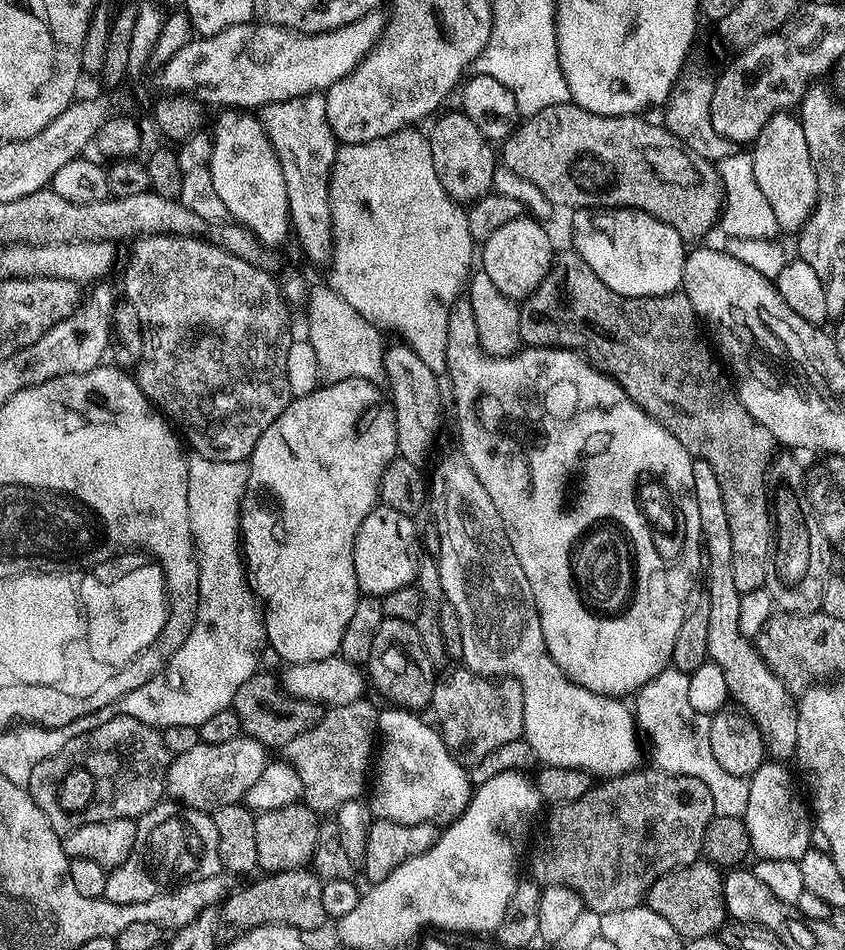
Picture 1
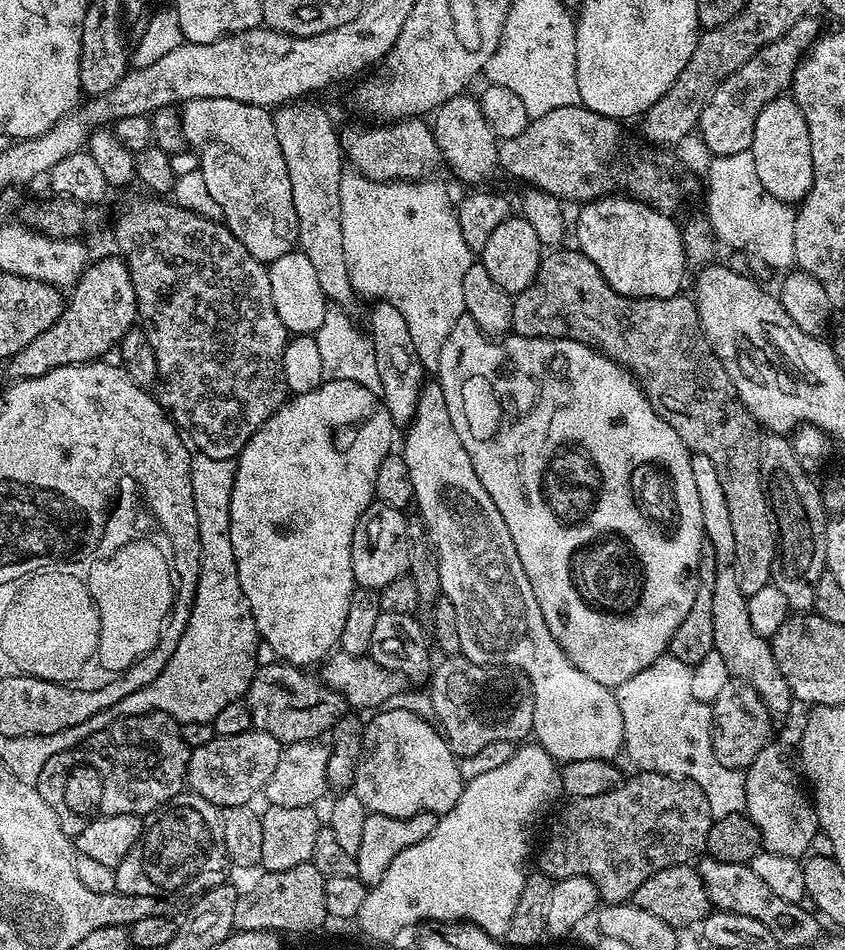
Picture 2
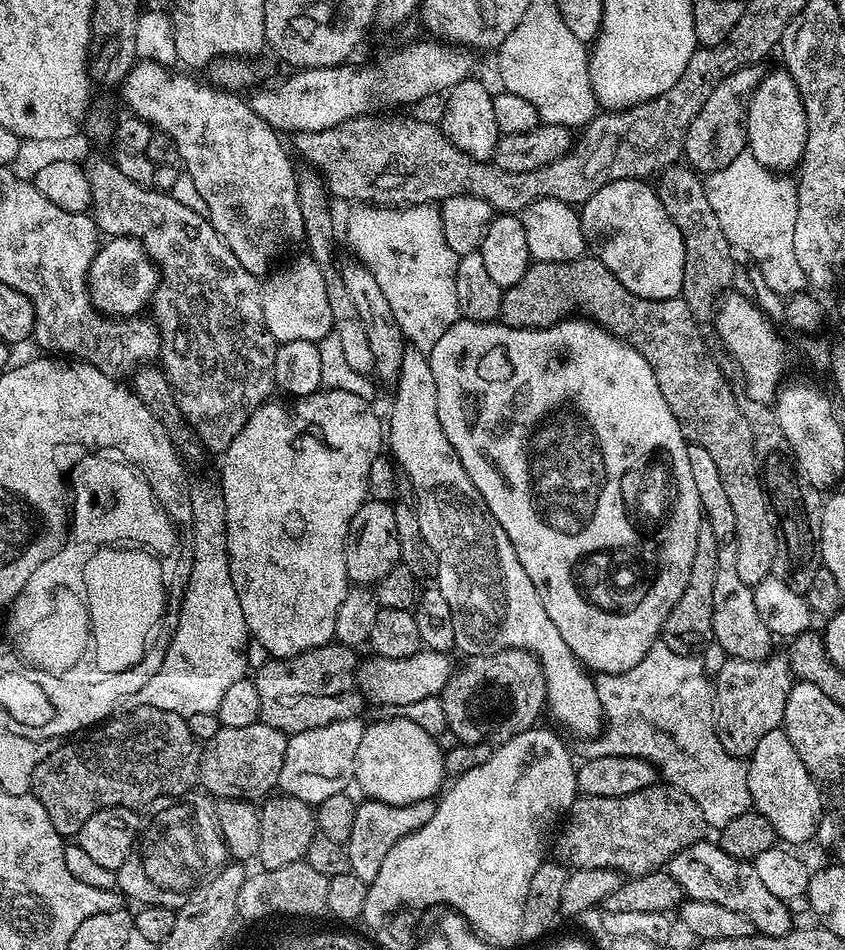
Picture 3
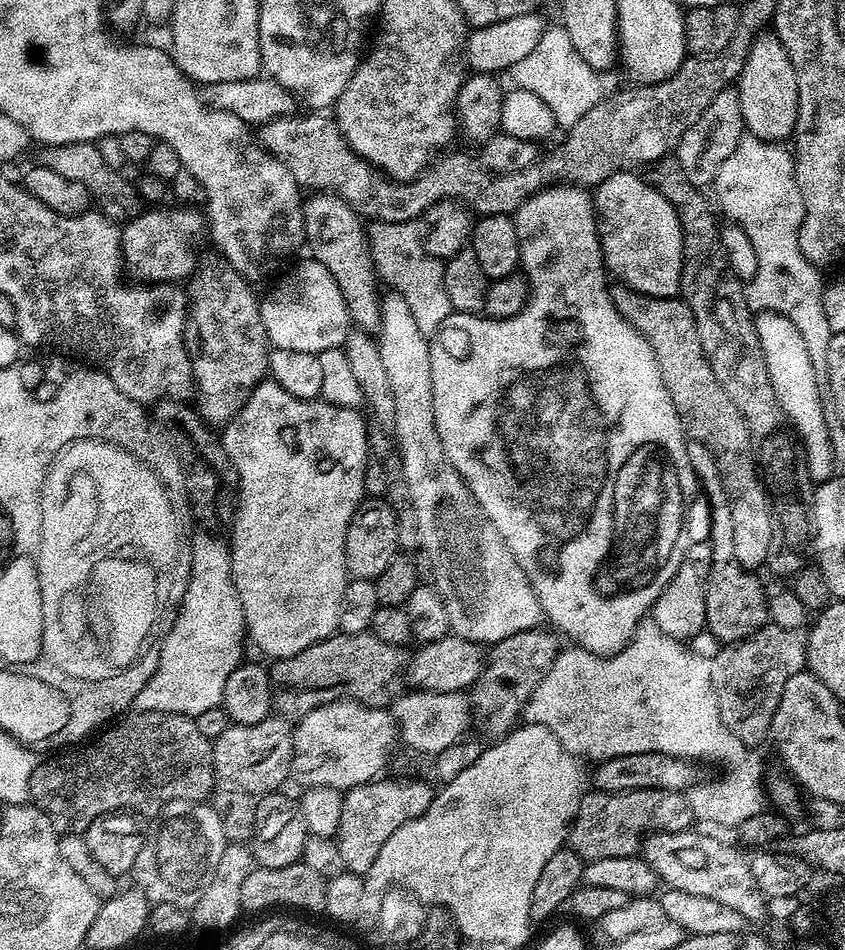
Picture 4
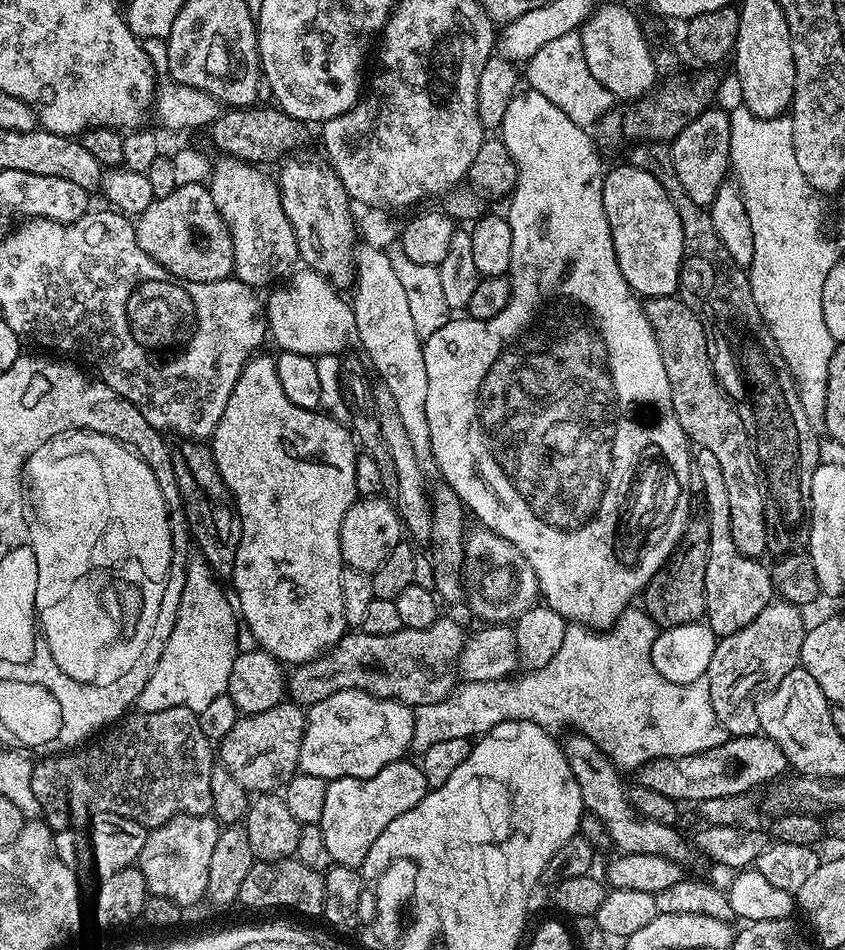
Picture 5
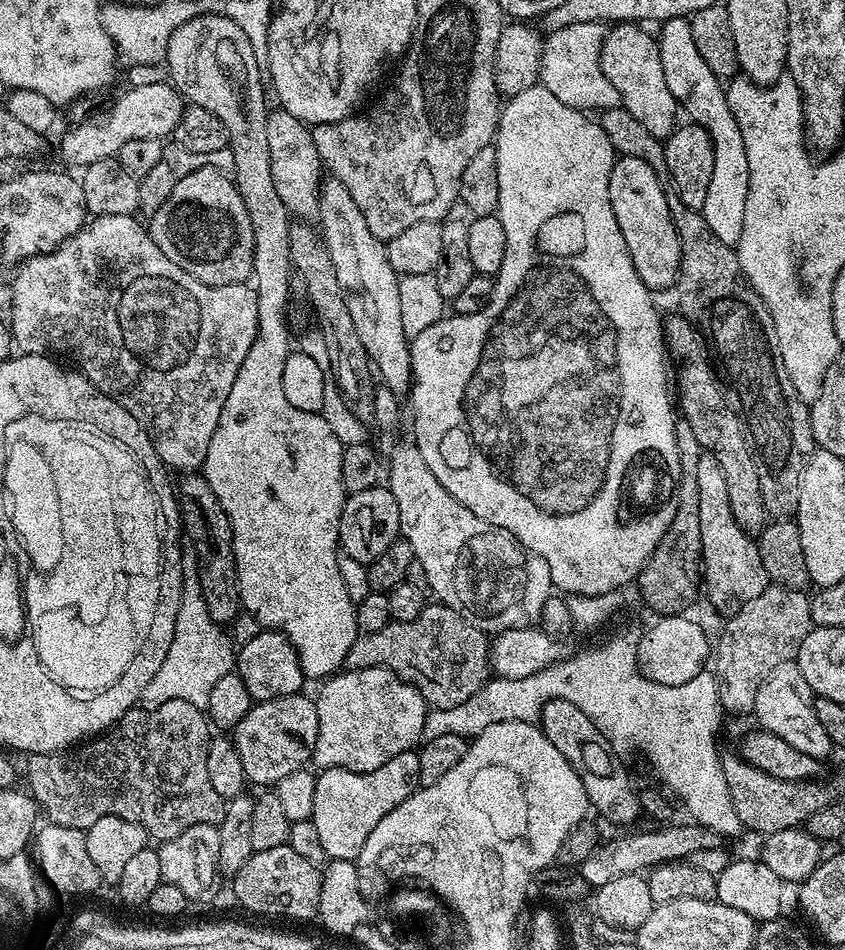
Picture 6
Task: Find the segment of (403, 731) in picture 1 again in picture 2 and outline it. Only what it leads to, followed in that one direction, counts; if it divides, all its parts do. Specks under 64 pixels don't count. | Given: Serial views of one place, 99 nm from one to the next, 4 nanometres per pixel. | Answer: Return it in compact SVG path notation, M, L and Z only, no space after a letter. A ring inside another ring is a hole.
M385 707L383 710L377 711L373 716L376 717L369 724L365 723L363 725L360 758L356 761L356 773L350 785L351 791L355 792L356 797L362 801L362 806L366 806L368 813L390 814L390 818L410 818L419 812L432 812L439 818L444 813L449 812L458 802L458 798L462 794L466 782L460 777L460 761L450 750L448 743L444 741L439 727L435 723L429 722L425 717L414 714L410 710L398 710L397 708Z

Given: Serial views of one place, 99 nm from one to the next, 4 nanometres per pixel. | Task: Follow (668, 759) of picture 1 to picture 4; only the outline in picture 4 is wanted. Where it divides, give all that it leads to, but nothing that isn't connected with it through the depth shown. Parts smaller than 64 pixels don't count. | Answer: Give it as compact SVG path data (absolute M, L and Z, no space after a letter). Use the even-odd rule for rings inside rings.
M651 618L641 620L628 645L612 656L599 656L575 646L568 646L565 652L564 649L557 651L554 666L550 666L546 678L534 686L534 694L530 694L522 716L527 723L546 726L570 755L584 762L609 760L622 754L657 752L693 762L713 760L721 764L724 767L721 780L705 779L686 793L697 821L735 829L743 820L762 811L761 805L756 804L756 796L763 797L766 792L764 764L755 747L742 743L726 730L726 722L722 722L718 710L711 659L694 654L681 641L670 638L670 634L662 634Z

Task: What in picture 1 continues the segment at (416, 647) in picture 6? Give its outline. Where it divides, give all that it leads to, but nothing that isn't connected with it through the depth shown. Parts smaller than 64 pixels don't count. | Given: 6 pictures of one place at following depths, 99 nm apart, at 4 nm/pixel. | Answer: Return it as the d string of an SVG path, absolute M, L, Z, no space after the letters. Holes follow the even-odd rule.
M258 670L250 678L246 678L242 686L238 686L238 694L234 694L231 709L238 714L243 735L258 741L269 750L280 750L316 723L318 708L307 700L299 700L285 692L281 681L264 671Z

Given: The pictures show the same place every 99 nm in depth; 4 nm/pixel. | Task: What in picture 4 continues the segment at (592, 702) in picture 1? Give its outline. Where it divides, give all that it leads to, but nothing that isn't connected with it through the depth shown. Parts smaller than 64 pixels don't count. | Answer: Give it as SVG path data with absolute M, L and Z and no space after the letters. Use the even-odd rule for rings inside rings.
M389 291L380 301L378 343L386 375L390 377L390 387L394 389L394 422L390 428L396 446L400 449L402 470L406 486L410 490L410 502L414 502L417 514L418 534L421 541L429 540L432 543L430 576L434 587L446 602L451 635L466 638L472 644L491 646L502 638L510 638L510 634L541 627L544 611L538 602L538 594L534 594L532 583L528 581L528 575L514 558L510 546L506 546L502 534L498 534L494 522L486 518L482 506L478 506L474 494L468 489L458 470L454 470L450 458L446 458L446 450L442 450L442 442L434 426L434 386L430 378L428 349L430 340L422 334L422 330L418 330L418 322L414 322L414 314L410 314L406 300L393 291Z

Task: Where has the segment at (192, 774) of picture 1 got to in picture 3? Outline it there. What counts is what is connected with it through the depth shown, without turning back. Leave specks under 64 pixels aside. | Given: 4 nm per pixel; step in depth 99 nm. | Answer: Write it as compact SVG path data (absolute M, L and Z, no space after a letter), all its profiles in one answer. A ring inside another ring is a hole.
M257 722L237 728L221 727L218 734L203 745L199 783L202 788L204 784L203 791L212 798L259 801L279 785L287 745L288 736L274 730L274 726Z

